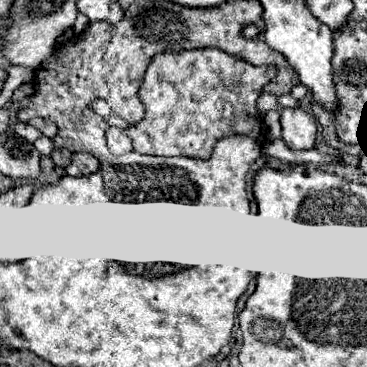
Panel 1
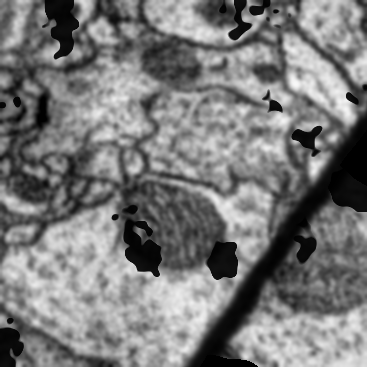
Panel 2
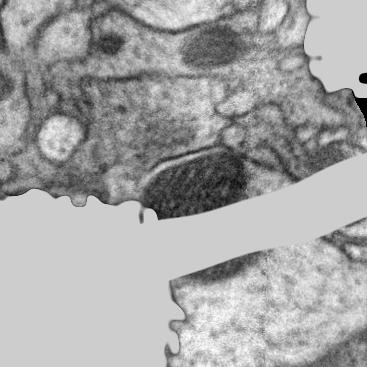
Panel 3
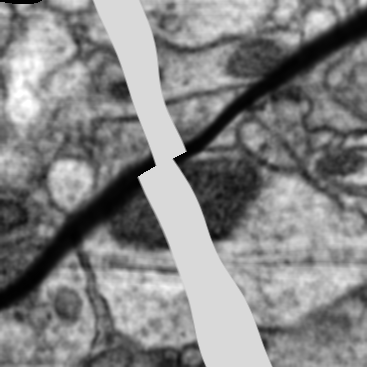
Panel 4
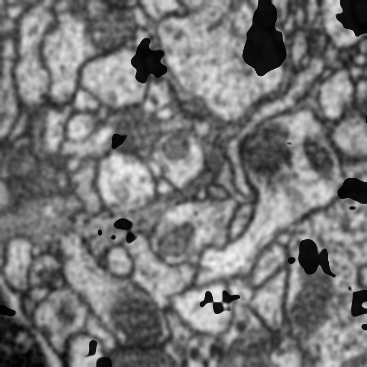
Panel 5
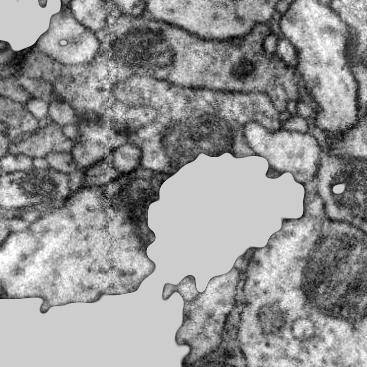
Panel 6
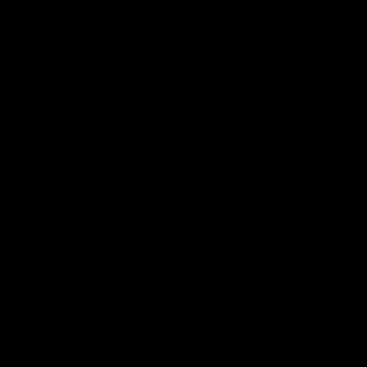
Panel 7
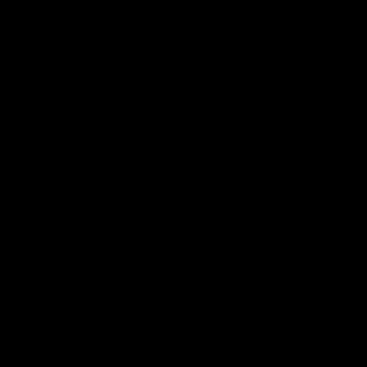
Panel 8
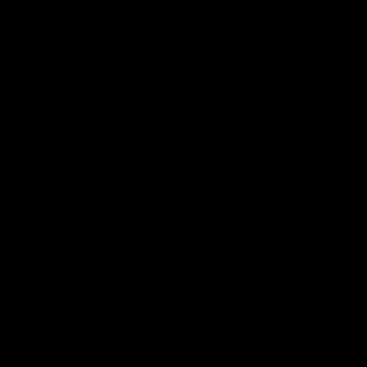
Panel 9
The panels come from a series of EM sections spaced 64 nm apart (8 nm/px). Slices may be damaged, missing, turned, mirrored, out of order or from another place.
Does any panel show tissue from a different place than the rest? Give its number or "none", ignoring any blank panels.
5

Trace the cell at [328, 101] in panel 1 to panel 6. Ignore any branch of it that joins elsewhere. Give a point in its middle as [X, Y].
[285, 51]

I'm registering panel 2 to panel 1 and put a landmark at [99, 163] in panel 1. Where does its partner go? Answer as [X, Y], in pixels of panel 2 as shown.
[110, 189]

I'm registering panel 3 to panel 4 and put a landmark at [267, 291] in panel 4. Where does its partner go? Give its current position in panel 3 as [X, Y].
[269, 330]

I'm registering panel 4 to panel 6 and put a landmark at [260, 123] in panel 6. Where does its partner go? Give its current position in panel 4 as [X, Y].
[112, 152]

